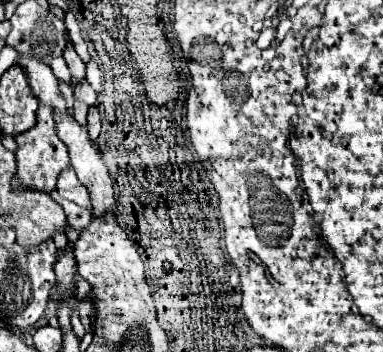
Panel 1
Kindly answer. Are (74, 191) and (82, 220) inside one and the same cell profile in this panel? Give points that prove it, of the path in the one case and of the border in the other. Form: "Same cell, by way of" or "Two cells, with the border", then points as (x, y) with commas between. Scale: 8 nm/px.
Two cells, with the border (60, 198), (64, 198), (65, 200), (71, 201), (72, 203), (77, 204), (77, 206), (80, 206), (81, 208), (92, 210)

